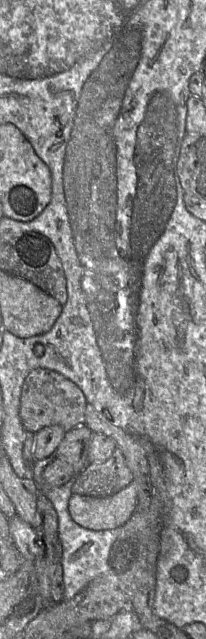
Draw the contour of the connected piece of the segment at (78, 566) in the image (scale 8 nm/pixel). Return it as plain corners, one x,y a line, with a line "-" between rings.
78,475
70,478
65,484
58,487
45,487
41,491
46,494
52,502
59,524
59,541
62,544
63,556
63,578
64,578
64,600
71,600
81,592
94,578
107,570
111,548
119,535
122,527
93,531
78,525
69,513
69,500
72,493
73,483

